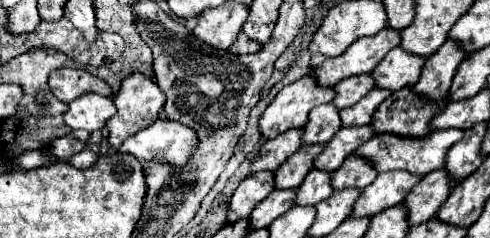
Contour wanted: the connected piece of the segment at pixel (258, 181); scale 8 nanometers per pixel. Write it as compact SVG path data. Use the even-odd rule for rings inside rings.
M256 172L244 178L232 194L228 208L228 222L236 222L238 218L248 218L254 206L262 202L272 190L274 190L274 172Z

